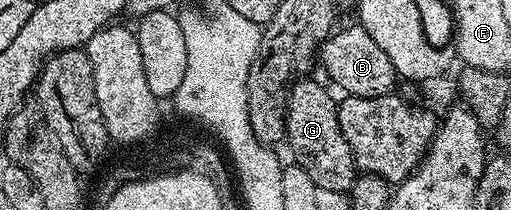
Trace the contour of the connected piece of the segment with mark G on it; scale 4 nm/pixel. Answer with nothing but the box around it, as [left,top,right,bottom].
[285,77,357,193]

